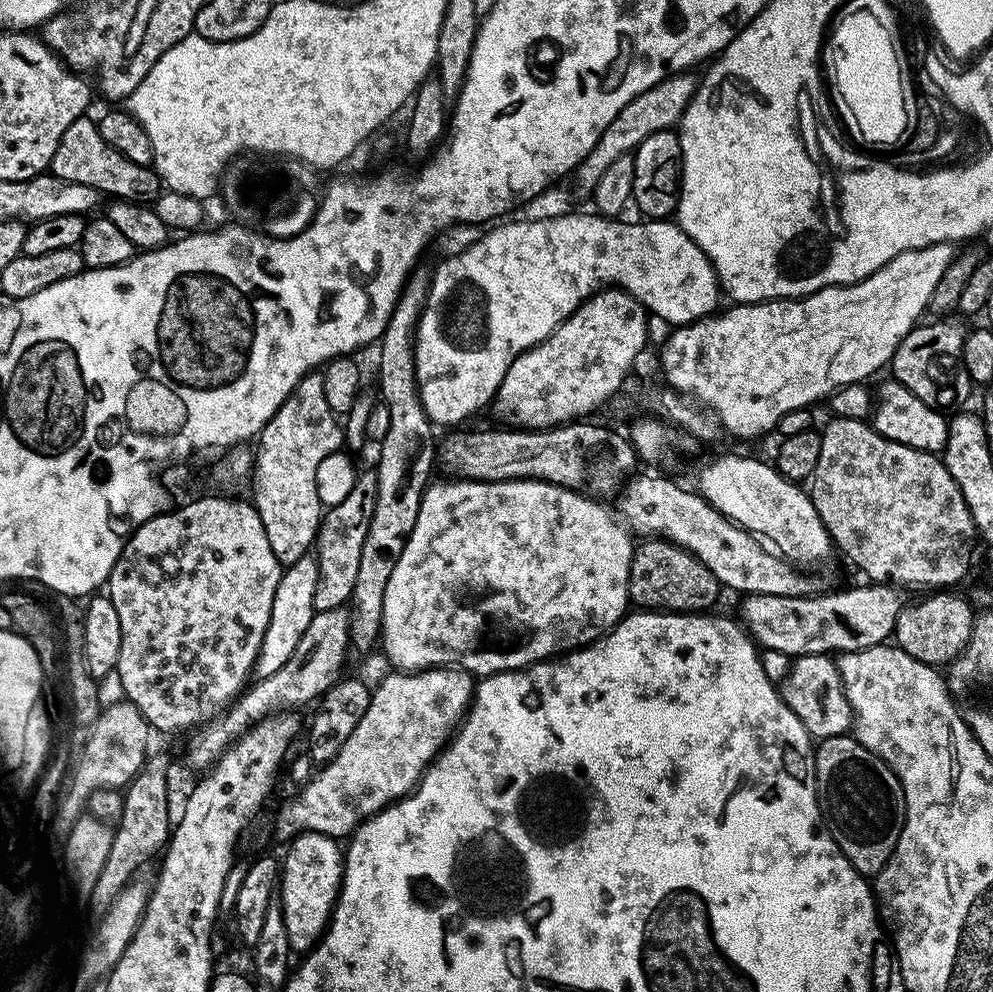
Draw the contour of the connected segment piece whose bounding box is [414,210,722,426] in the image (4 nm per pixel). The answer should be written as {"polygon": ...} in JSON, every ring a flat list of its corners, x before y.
{"polygon":[[570,210,564,216,558,218,546,218,545,220,517,218,513,224,504,224,508,222,497,223,487,229,489,232,481,240,474,241,469,248,464,248,461,252,446,257,440,265,435,265,432,273,432,285,426,298,426,306,422,310,420,321,416,327,416,349,414,350,416,381,420,387,422,406,433,425,452,424,448,426,456,426,459,425,456,424,459,420,474,415,479,408,487,409,492,401,496,399,496,392,500,389,500,383,510,366,510,362,514,358,518,358,527,348,533,348,536,344,541,344,563,320,570,318,570,314,574,314,574,310,578,310,578,306,582,306,601,286,623,288,655,319,657,316,658,319,665,320,668,326,693,324,695,320,703,320,704,317,713,315,719,309,717,306,718,300,722,298,722,289,712,263,706,258,704,251,680,229,679,224,668,218,662,220,644,218,639,221,641,224,623,224,623,219,609,219,609,217,589,212]]}

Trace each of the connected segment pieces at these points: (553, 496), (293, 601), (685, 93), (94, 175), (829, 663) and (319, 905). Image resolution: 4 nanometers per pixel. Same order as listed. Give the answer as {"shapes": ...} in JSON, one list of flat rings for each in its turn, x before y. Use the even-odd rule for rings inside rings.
{"shapes":[[[444,478,441,481,441,484,429,483,424,489,422,506,418,506,418,518,414,522,414,530,406,546,402,546,402,555,398,557,398,562,394,566,394,574,390,574,390,582,386,582,378,644,381,649,384,647,384,656,392,663,393,669,422,672,426,668,453,664,480,678,492,676,496,672,514,672,518,668,547,662,565,652,575,652,578,648,584,648,612,631,614,625,624,619,630,608,628,579,634,540,627,527,600,505,603,503,599,499,583,492,576,492,573,488,563,488,560,484,548,484,544,480,486,482,485,480],[478,586,486,588,486,592,488,588,492,592,498,592,498,598,496,600,466,598,470,588,478,594]],[[312,554,298,558,298,562,287,565,281,571,278,590,274,594,270,622,260,647,260,654,256,659,254,672,257,677,263,678,282,670,290,654,294,654,294,646,298,646,302,634,306,634,306,626,310,626,313,616,317,613,314,606,314,592,318,590,319,577,318,562]],[[691,71,681,72,666,77,662,82,658,82,650,90,638,94,630,106,622,106,622,114,606,126,606,130,598,138,594,150,586,154,586,158,576,168,574,179,578,187,584,191,584,194,591,193,592,189,598,186,598,178,602,178,602,173,614,162,614,158,625,154,635,153,638,145,646,142,650,134,658,134,675,129,684,117,684,111,692,96,696,93,697,77]],[[88,119,75,120,70,130,62,134,62,142,58,142,58,150,54,150,51,175,66,178,66,182,83,182,85,186,94,186,94,190,108,198,133,202,151,201,162,188,160,175,155,168,130,162,130,158,118,154,118,150,114,150,114,146,102,138,97,121]],[[831,655,795,657,784,680,778,684,778,696,798,714,798,722,802,722,808,735,817,741,845,735,852,728,852,707]],[[304,832,287,845,288,853,282,856,282,879,278,885,279,899,284,905,284,921,286,934,290,934,290,946,293,953,307,954,320,943,332,912,336,908,336,900,340,897,340,884,344,880,344,852,335,839,317,832]]]}

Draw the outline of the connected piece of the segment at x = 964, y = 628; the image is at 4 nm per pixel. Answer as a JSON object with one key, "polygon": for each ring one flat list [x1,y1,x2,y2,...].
{"polygon":[[936,590,931,594,933,596,928,596,917,604,909,603,900,611,894,643,896,647,906,650,906,654,918,658,918,662,933,666,947,666,963,652,964,647,970,642,974,608,965,597,964,601,956,590]]}

